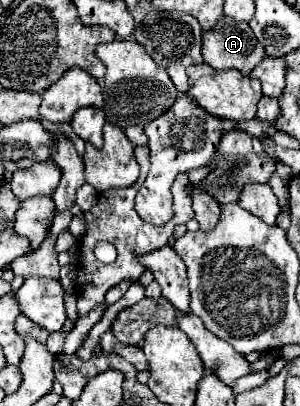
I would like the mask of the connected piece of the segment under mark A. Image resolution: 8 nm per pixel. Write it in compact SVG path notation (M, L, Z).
M223 16L213 30L203 32L203 60L215 70L235 68L247 76L263 58L265 48L263 44L259 44L259 40L255 40L255 34L251 32L251 26L247 22L237 22L229 16Z

